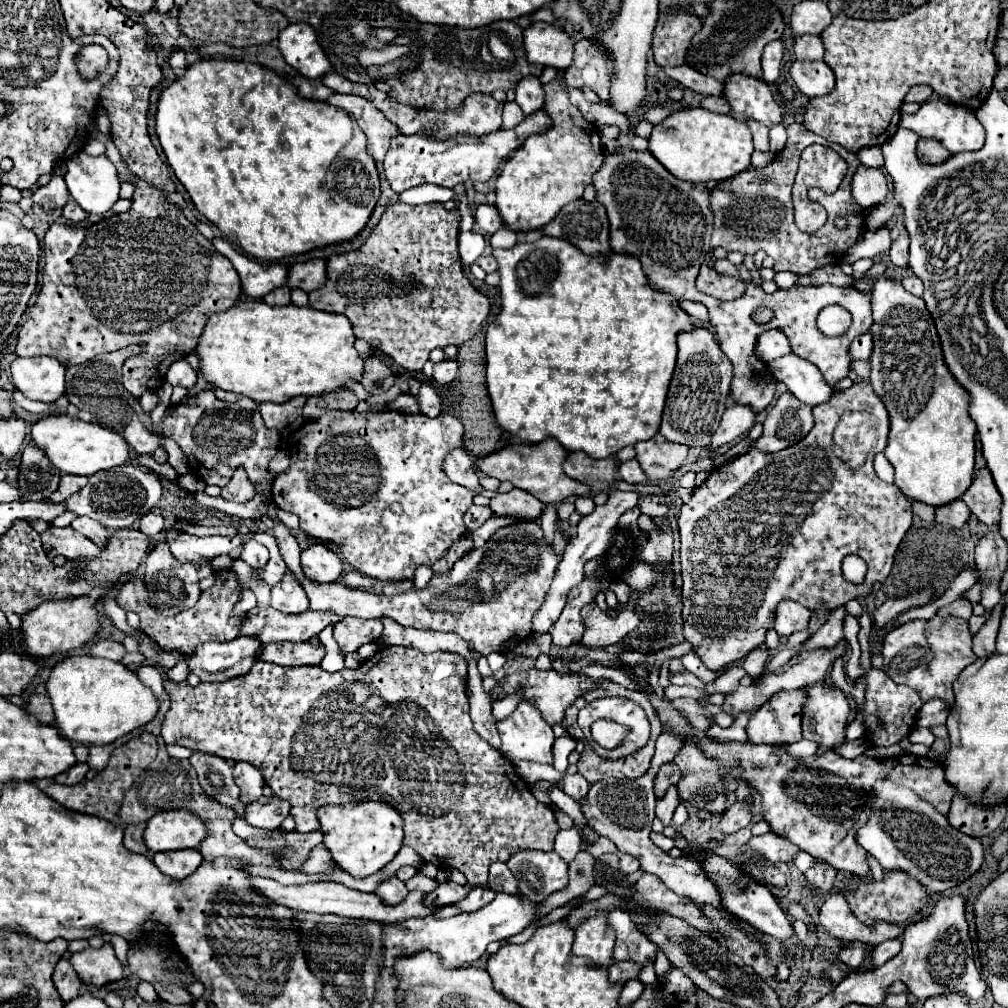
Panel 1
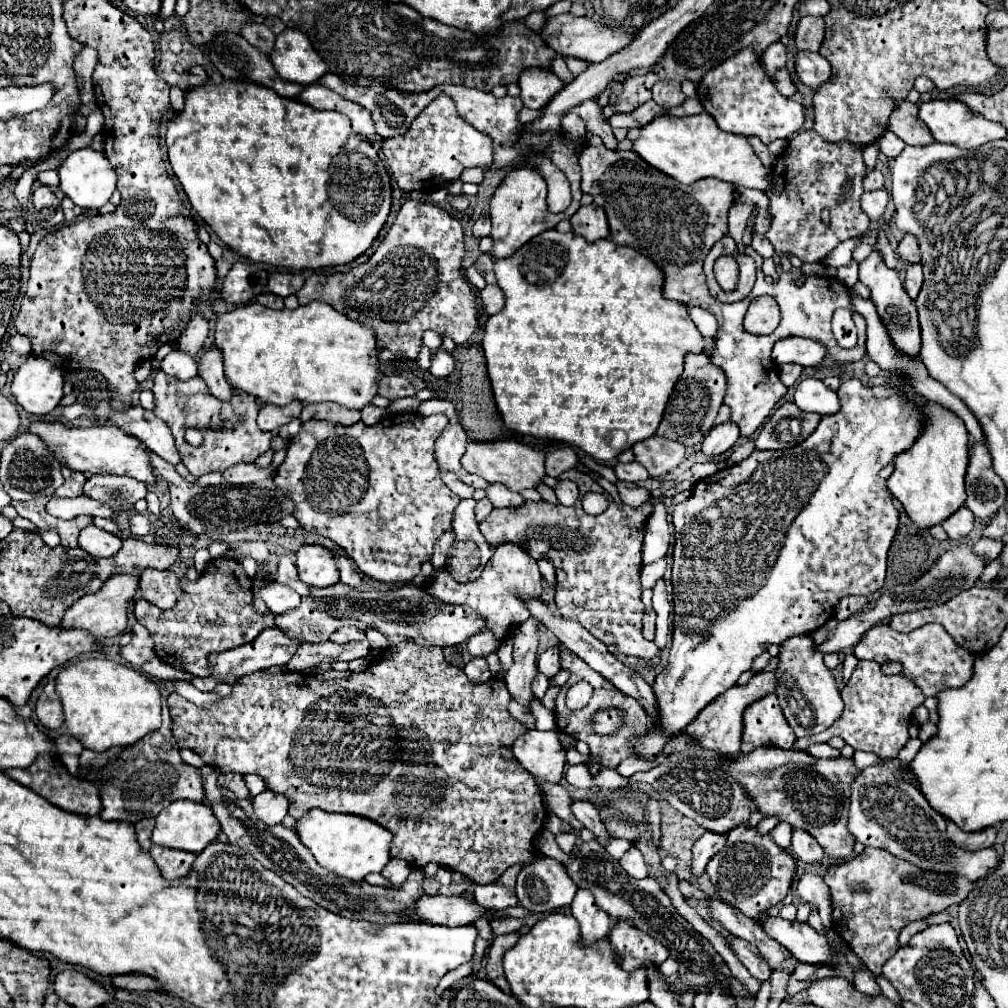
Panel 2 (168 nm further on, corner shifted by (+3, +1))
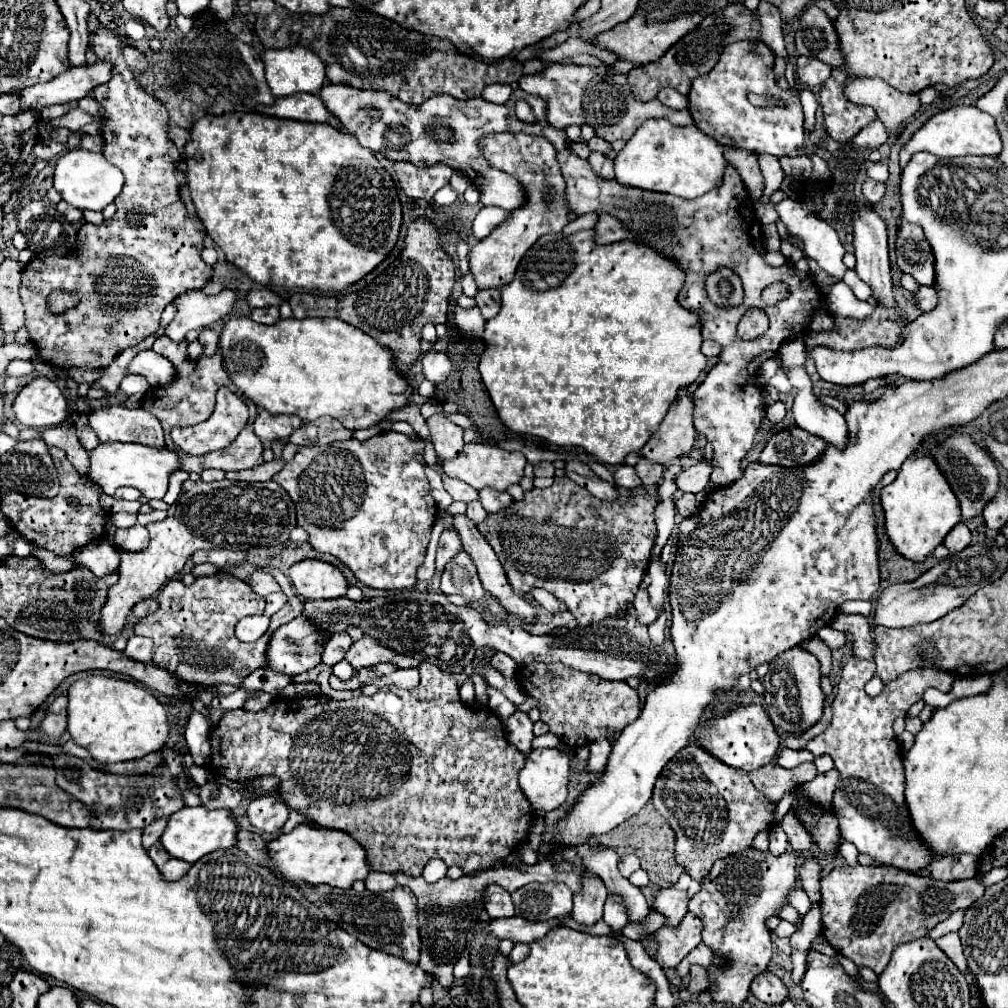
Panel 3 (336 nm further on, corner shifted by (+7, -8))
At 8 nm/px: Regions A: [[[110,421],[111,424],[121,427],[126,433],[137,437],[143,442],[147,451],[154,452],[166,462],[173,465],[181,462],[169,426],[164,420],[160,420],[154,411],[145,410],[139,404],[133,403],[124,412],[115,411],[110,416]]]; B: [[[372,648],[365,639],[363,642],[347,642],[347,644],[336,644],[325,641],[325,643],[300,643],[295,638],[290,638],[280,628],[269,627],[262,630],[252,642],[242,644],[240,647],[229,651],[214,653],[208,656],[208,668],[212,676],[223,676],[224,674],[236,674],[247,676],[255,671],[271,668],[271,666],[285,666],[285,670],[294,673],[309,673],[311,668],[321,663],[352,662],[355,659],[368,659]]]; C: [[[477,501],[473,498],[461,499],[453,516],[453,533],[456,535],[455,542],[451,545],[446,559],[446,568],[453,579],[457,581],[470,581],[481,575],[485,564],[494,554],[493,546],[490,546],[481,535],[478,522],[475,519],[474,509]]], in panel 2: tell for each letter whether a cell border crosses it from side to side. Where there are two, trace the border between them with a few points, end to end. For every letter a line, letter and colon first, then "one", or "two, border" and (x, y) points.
A: one
B: two, border (300, 643), (292, 654), (285, 665)
C: one

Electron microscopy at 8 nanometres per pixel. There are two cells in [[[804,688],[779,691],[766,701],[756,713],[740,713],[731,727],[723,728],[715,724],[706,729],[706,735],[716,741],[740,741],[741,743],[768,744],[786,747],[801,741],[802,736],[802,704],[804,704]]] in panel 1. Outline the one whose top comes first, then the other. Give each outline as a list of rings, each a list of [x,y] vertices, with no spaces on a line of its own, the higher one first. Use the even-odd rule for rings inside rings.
[[[804,688],[779,691],[751,715],[746,733],[749,743],[786,747],[801,741]]]
[[[740,713],[729,728],[719,727],[719,725],[714,723],[712,727],[708,727],[708,729],[706,729],[706,735],[708,735],[708,737],[712,737],[712,739],[716,739],[716,741],[737,740],[741,743],[749,743],[746,727],[750,718],[750,713]]]

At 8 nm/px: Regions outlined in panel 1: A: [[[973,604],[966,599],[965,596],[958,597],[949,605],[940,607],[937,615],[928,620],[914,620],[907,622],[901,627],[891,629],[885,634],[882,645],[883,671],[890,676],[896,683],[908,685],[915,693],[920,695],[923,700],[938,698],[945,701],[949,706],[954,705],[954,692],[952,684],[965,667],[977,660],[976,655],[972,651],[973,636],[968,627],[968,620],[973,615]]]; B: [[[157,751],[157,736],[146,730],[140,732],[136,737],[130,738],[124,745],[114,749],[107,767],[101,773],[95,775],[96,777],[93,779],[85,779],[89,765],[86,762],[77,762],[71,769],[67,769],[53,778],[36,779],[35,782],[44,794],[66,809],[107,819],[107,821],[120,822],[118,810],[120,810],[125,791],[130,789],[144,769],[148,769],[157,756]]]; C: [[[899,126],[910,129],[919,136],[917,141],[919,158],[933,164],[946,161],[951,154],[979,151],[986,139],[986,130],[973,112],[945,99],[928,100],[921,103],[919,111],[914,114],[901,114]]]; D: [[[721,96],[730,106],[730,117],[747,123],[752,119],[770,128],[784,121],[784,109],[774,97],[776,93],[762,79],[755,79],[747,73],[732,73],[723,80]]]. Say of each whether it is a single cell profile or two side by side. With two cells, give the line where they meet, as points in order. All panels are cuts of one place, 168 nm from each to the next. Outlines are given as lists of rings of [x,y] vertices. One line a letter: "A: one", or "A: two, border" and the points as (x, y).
A: two, border (937, 615), (960, 617), (967, 620)
B: two, border (52, 778), (59, 783), (68, 785), (75, 784), (79, 780), (84, 779)
C: two, border (919, 137), (932, 136), (950, 154)
D: one

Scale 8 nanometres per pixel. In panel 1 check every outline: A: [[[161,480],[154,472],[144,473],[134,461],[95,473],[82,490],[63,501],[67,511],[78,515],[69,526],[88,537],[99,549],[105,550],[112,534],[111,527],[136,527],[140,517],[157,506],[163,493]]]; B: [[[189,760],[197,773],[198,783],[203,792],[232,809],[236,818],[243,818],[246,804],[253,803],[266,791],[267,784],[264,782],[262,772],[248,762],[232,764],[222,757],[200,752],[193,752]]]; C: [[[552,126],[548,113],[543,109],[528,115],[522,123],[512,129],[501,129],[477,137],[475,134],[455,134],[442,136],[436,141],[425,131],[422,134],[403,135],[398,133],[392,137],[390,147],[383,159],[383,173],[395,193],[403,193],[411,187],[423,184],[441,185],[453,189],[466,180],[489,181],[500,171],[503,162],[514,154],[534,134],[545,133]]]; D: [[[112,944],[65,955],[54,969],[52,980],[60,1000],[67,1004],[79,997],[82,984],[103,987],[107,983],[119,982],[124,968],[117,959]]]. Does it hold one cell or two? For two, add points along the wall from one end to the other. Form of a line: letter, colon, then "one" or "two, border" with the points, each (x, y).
A: two, border (78, 516), (85, 515), (91, 517), (109, 529)
B: two, border (233, 764), (233, 781), (239, 788), (239, 798), (245, 804)
C: one
D: two, border (68, 956), (68, 961), (73, 971), (82, 983)

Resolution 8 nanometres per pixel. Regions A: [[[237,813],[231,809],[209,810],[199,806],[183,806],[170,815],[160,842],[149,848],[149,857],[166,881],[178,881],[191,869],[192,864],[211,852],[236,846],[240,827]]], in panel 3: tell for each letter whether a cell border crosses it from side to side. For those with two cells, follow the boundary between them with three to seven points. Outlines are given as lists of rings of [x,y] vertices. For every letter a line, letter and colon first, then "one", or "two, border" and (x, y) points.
A: two, border (160, 841), (161, 846), (171, 856), (191, 864)

